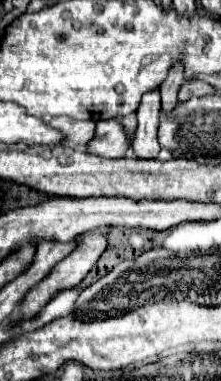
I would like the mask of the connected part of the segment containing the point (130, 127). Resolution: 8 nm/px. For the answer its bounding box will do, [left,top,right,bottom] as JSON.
[114,112,136,140]

